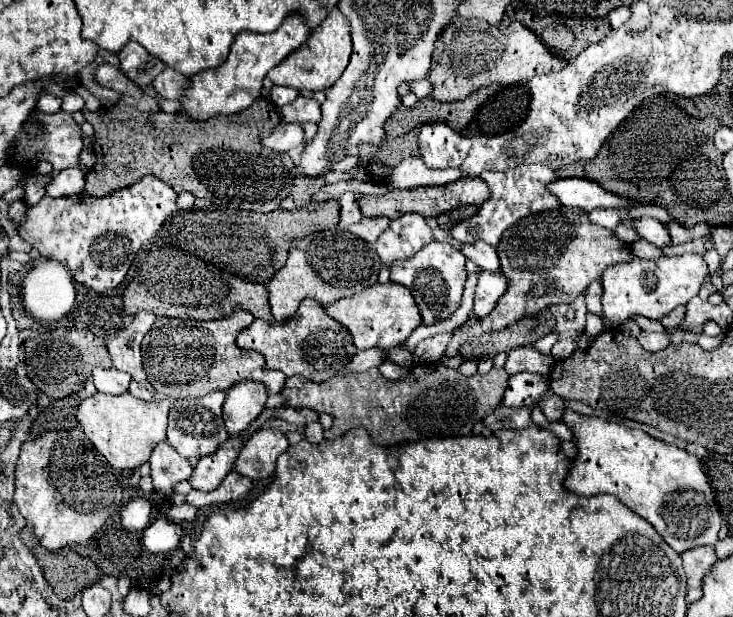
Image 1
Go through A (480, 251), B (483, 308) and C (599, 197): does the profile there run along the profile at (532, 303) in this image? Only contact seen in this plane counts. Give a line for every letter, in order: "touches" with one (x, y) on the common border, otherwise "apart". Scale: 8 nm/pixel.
A: touches (498, 258)
B: touches (500, 298)
C: touches (574, 208)

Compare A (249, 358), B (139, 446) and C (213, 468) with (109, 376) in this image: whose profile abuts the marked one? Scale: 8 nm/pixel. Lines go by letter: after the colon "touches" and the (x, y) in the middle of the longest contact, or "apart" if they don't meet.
A: touches (123, 370)
B: touches (111, 393)
C: apart

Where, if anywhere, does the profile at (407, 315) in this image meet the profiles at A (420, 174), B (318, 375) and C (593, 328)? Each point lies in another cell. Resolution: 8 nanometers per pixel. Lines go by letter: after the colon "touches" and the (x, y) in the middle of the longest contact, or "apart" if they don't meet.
A: apart
B: touches (342, 325)
C: apart

